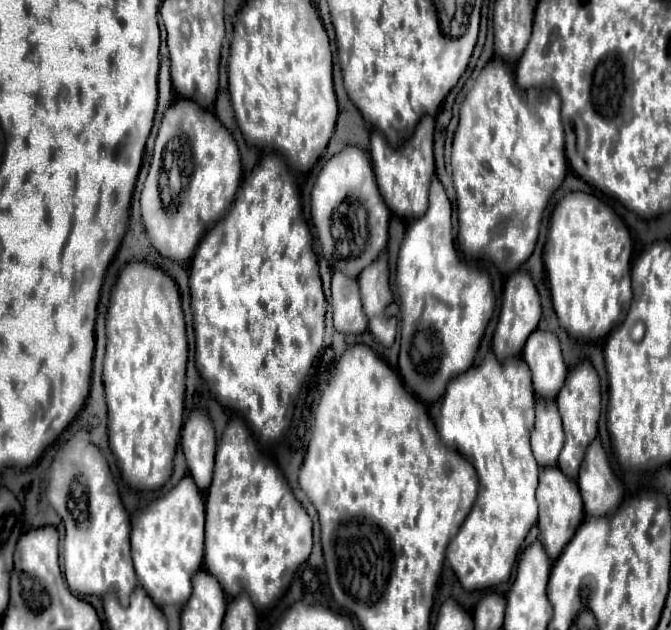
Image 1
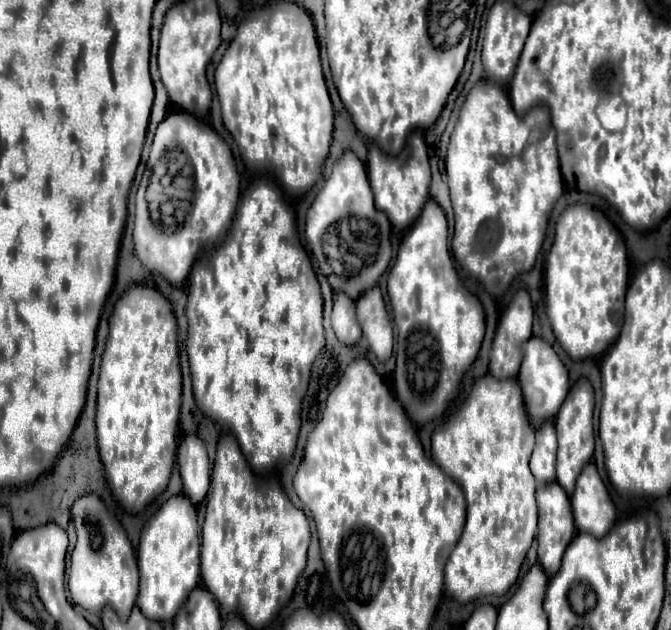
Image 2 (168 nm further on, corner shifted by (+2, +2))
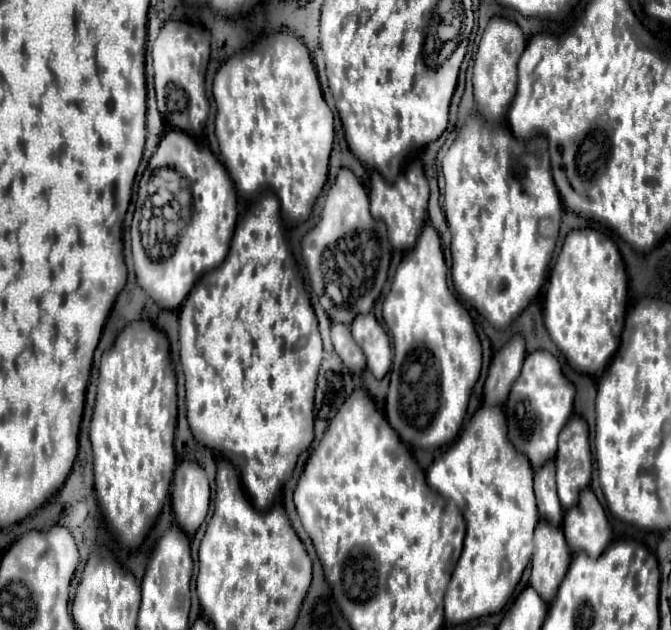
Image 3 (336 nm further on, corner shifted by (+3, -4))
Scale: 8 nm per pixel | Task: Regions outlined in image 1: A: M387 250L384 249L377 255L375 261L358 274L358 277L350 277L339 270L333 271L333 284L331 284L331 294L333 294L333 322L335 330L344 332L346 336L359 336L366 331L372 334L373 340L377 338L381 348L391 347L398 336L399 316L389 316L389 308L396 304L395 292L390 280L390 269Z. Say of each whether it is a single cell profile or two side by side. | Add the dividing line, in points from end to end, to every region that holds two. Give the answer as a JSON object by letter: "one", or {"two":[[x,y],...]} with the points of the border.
{"A":{"two":[[358,277],[361,305],[367,319],[368,330]]}}

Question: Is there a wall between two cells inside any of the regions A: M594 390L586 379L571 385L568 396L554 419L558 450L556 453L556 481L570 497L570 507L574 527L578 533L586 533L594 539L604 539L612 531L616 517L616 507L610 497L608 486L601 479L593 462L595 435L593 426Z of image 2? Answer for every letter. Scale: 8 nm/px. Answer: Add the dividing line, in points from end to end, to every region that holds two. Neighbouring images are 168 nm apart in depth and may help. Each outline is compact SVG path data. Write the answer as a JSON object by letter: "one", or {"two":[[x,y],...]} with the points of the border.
{"A":{"two":[[592,460],[580,471],[570,496]]}}

